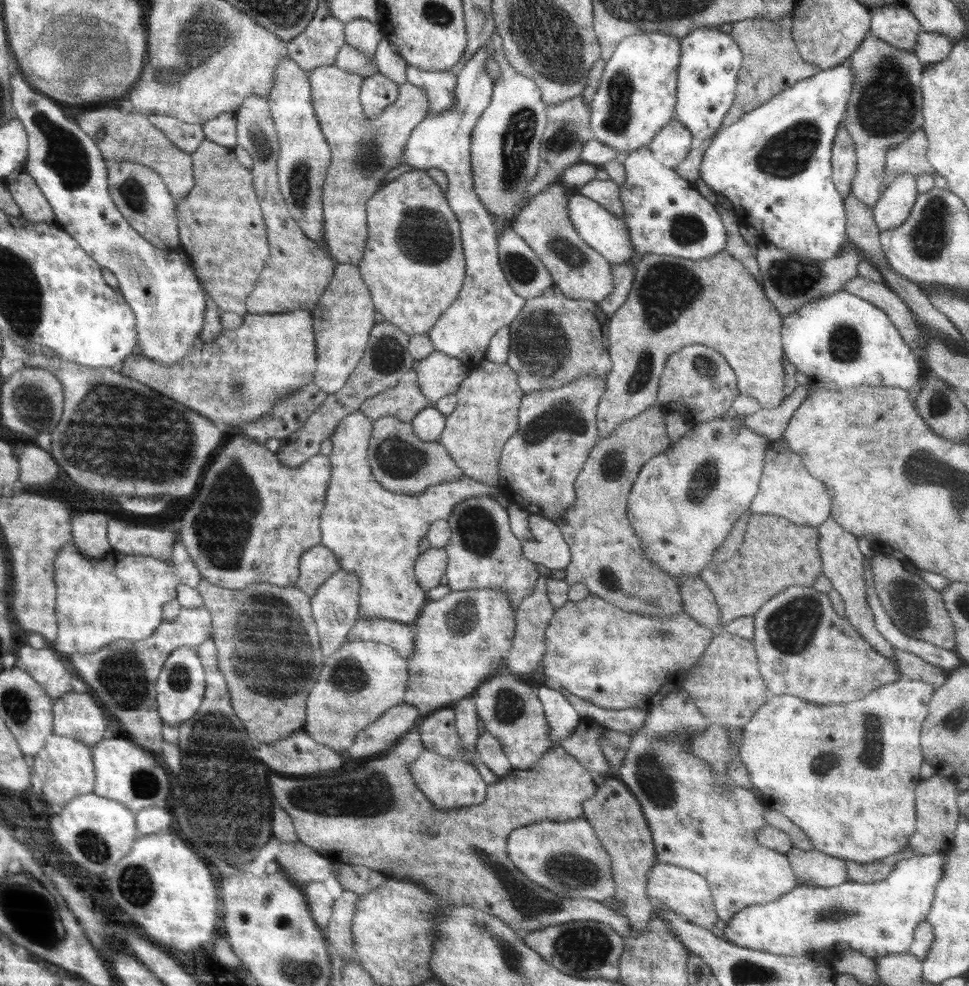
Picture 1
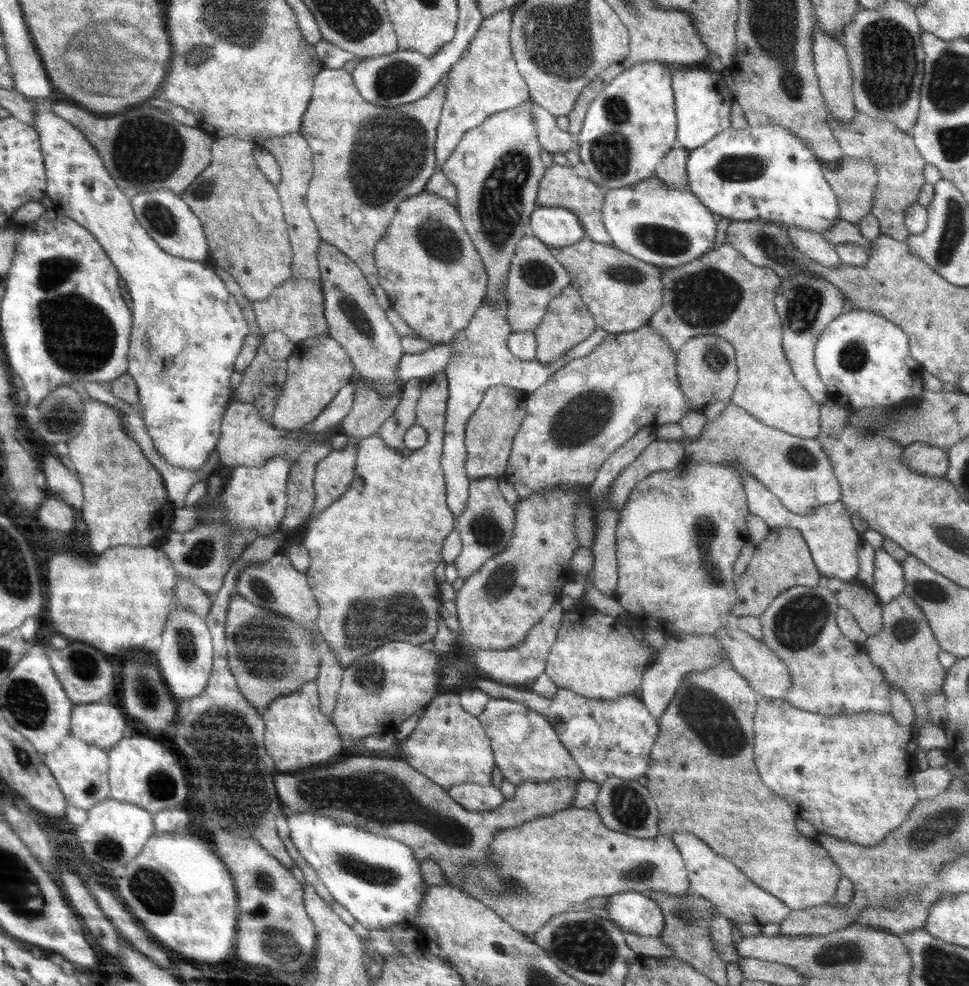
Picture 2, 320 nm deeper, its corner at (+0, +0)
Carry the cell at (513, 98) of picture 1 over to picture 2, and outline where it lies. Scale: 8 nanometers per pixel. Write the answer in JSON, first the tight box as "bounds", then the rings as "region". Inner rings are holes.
{"bounds":[439,100,547,300],"region":[[[530,100],[525,101],[520,107],[497,112],[488,117],[480,126],[468,130],[454,152],[451,152],[439,168],[456,188],[457,211],[487,272],[487,298],[489,300],[497,298],[507,286],[509,264],[515,255],[518,241],[522,236],[531,232],[529,222],[532,212],[538,207],[536,200],[539,180],[547,169],[540,159],[542,148],[538,141],[531,106]]]}

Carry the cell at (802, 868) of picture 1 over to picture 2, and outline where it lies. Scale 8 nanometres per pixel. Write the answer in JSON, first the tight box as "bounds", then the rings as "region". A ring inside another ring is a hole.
{"bounds":[645,662,840,911],"region":[[[720,662],[715,667],[709,668],[706,672],[688,672],[684,676],[684,680],[678,686],[678,692],[666,707],[662,720],[658,720],[658,724],[662,728],[666,728],[666,734],[674,740],[674,742],[657,742],[653,746],[651,752],[651,761],[649,764],[649,771],[645,774],[648,778],[648,784],[645,786],[654,799],[658,809],[658,826],[660,834],[673,838],[675,832],[687,832],[697,836],[702,842],[705,842],[716,854],[727,858],[732,864],[735,864],[747,877],[757,884],[760,888],[766,890],[775,897],[778,897],[788,908],[792,911],[802,910],[805,908],[828,905],[834,902],[834,897],[837,891],[838,881],[840,880],[840,867],[831,859],[828,851],[816,840],[816,838],[804,836],[796,826],[796,814],[786,804],[784,798],[780,798],[778,793],[774,794],[770,788],[766,788],[760,782],[760,776],[756,772],[754,766],[754,712],[756,712],[756,698],[757,692],[748,685],[748,682],[735,672],[731,664]]]}

